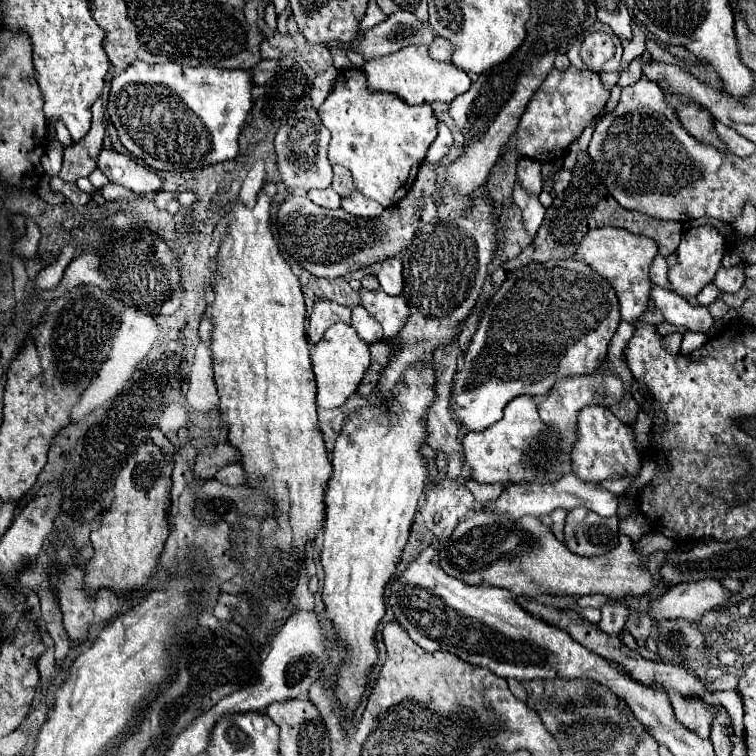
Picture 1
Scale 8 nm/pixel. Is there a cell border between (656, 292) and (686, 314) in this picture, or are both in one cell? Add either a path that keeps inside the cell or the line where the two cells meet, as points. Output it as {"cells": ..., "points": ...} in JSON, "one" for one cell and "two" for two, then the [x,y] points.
{"cells":"one","points":[[675,313]]}

